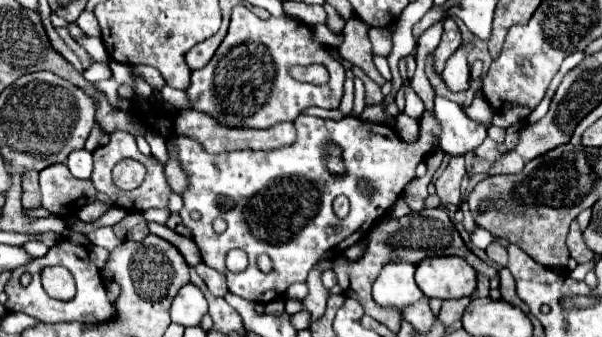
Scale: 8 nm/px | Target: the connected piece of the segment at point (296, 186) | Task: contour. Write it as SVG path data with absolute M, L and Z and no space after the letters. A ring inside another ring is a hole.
M138 106L136 108L136 116L150 126L156 134L160 134L162 138L170 140L176 148L176 158L182 164L182 170L188 174L188 186L182 194L184 206L180 210L182 222L192 228L194 232L194 242L200 248L202 260L206 266L218 270L220 274L226 276L228 280L228 290L236 296L242 296L250 302L262 302L268 304L274 298L282 296L286 292L286 288L294 282L306 282L308 272L312 270L312 266L322 260L328 258L332 254L332 258L340 256L348 246L354 244L354 240L348 240L354 232L356 242L362 240L368 230L374 226L376 220L384 218L386 212L390 210L390 206L398 200L398 196L402 194L404 186L416 176L414 170L418 166L418 162L424 160L424 156L430 152L432 148L432 138L440 136L440 124L436 120L434 114L424 112L422 120L420 120L420 140L414 144L408 144L404 140L400 140L400 136L396 134L396 130L392 130L390 126L384 124L374 124L368 126L364 124L360 118L342 118L340 122L336 120L322 120L322 118L296 118L296 132L298 138L292 146L288 148L276 148L270 152L256 152L256 150L234 150L234 152L222 152L222 154L208 154L202 144L194 138L182 136L176 132L174 128L174 118L172 112L166 112L162 108L154 108L154 106ZM324 142L336 142L340 144L340 148L344 150L344 164L348 168L348 172L336 180L334 176L330 176L330 172L324 170ZM360 182L366 184L378 184L372 196L366 196L358 184ZM336 196L348 196L350 200L350 212L346 218L338 218L332 210L332 202ZM214 218L224 218L228 222L228 228L224 234L216 234L212 228ZM232 248L242 248L248 254L248 268L244 272L228 272L226 270L226 254ZM260 254L268 254L274 262L274 270L270 274L262 274L256 266L256 258Z

